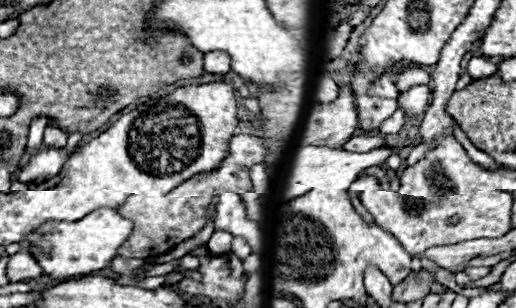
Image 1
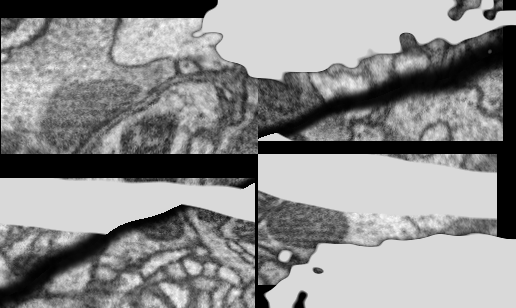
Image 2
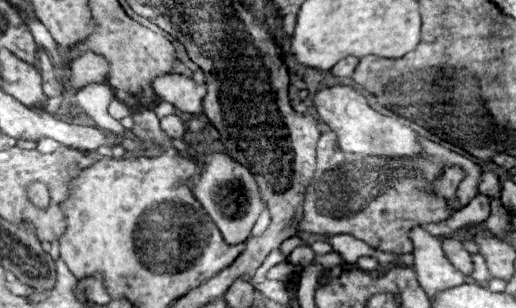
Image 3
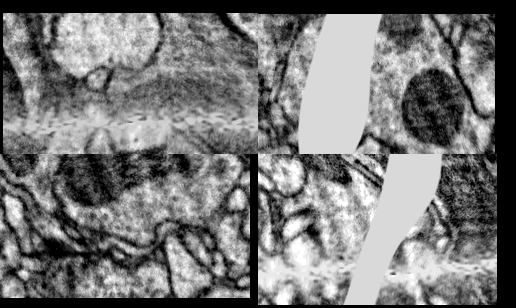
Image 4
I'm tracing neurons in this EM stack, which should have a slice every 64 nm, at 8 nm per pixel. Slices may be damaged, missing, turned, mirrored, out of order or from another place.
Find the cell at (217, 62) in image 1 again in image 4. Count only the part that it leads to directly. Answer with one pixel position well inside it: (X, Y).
(98, 80)

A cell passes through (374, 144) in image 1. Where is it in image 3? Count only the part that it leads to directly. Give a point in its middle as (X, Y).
(173, 125)

